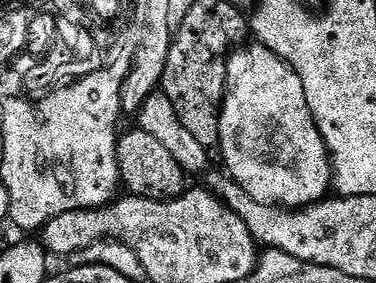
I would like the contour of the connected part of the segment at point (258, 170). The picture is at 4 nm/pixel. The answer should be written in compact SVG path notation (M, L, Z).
M256 43L250 49L237 47L225 62L225 99L221 103L219 119L219 154L225 160L224 172L251 199L264 205L283 205L287 209L303 209L316 201L326 200L333 180L333 162L319 135L319 127L307 107L307 95L303 95L303 83L299 75L279 55Z

